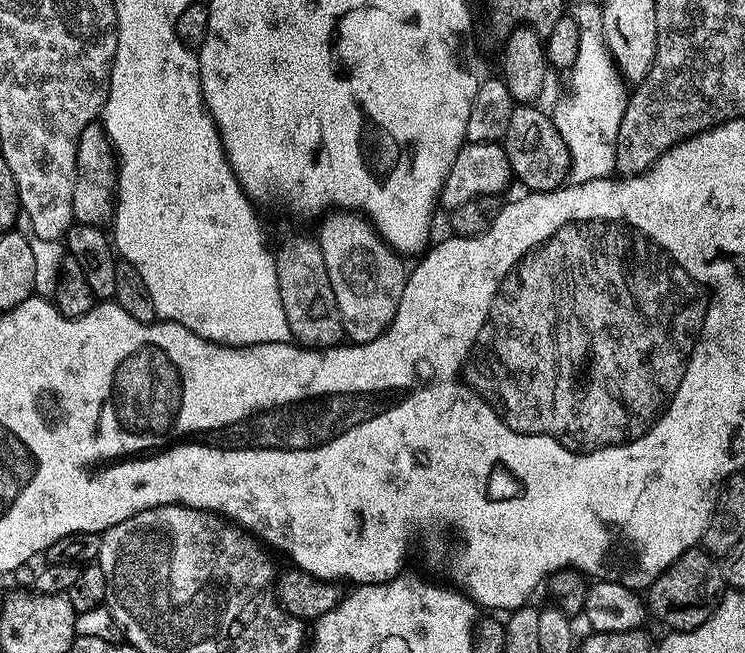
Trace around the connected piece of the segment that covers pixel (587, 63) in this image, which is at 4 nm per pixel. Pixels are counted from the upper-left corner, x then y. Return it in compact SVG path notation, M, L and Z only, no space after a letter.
M599 3L580 4L576 9L571 9L570 15L580 24L578 26L578 58L570 70L572 96L566 97L557 106L556 112L551 113L551 117L554 126L558 126L558 132L562 134L562 138L570 150L570 158L572 159L571 183L581 184L582 182L590 182L588 176L592 177L593 180L603 180L611 177L617 171L616 143L618 142L618 130L622 126L622 114L628 105L630 92L629 89L624 89L625 77L620 68L617 67L616 61L604 40L601 5Z

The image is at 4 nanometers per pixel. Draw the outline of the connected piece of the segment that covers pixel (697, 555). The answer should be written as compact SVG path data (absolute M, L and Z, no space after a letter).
M700 546L686 550L678 559L665 570L650 586L646 589L646 608L660 624L665 624L665 629L673 632L689 632L702 622L706 622L714 614L714 610L719 606L720 600L724 597L726 585L724 583L724 570L718 563L717 557L711 556Z

